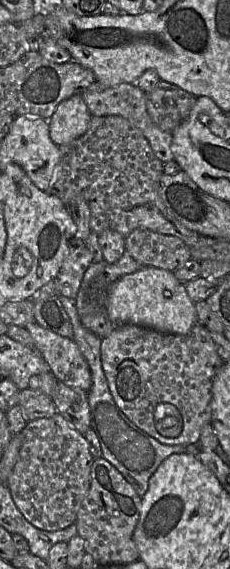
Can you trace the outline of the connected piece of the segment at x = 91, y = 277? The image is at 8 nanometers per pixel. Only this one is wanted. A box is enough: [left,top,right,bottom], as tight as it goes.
[75,251,151,338]

